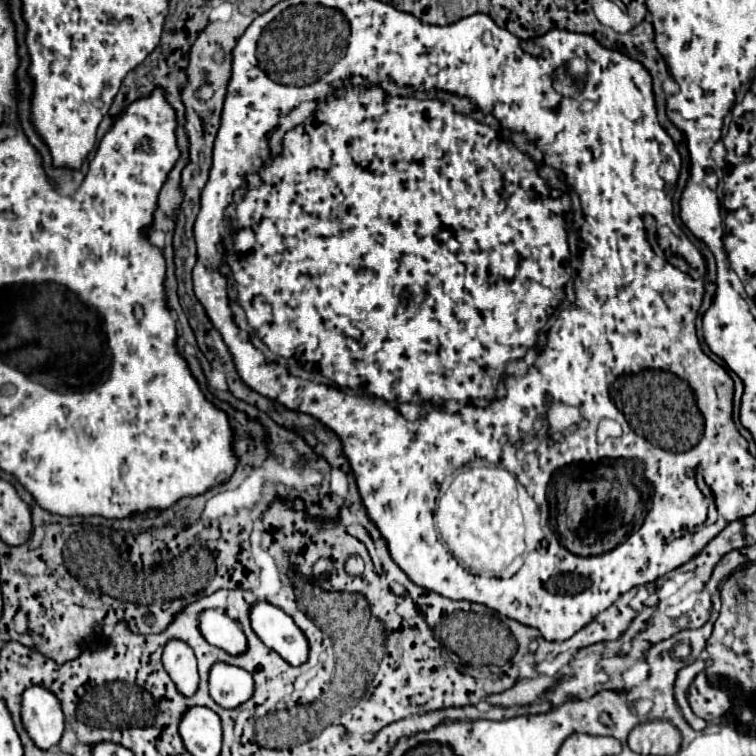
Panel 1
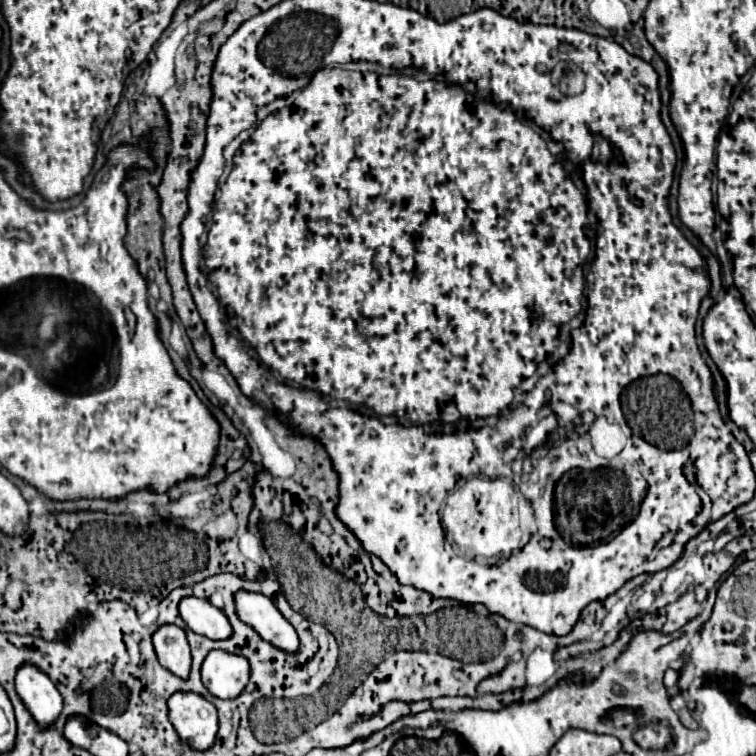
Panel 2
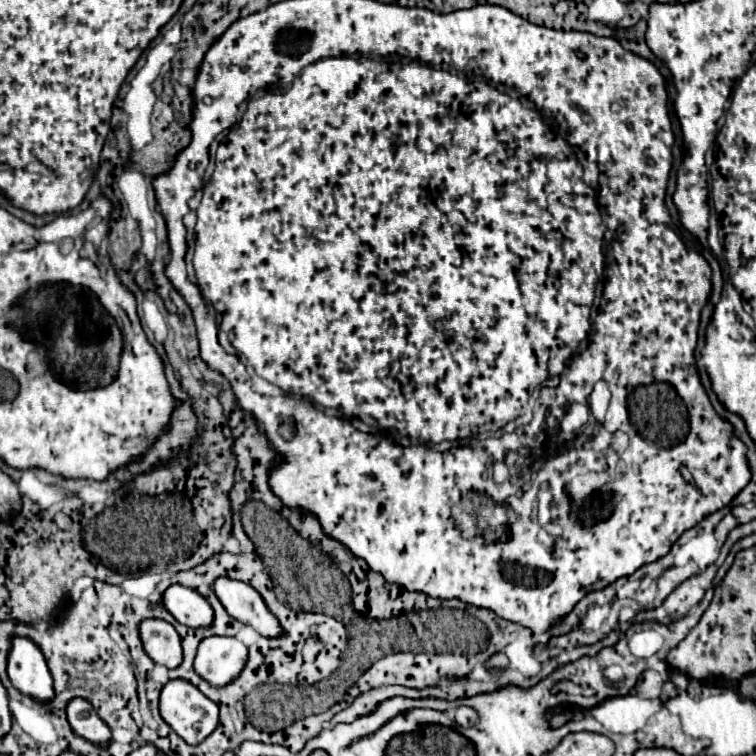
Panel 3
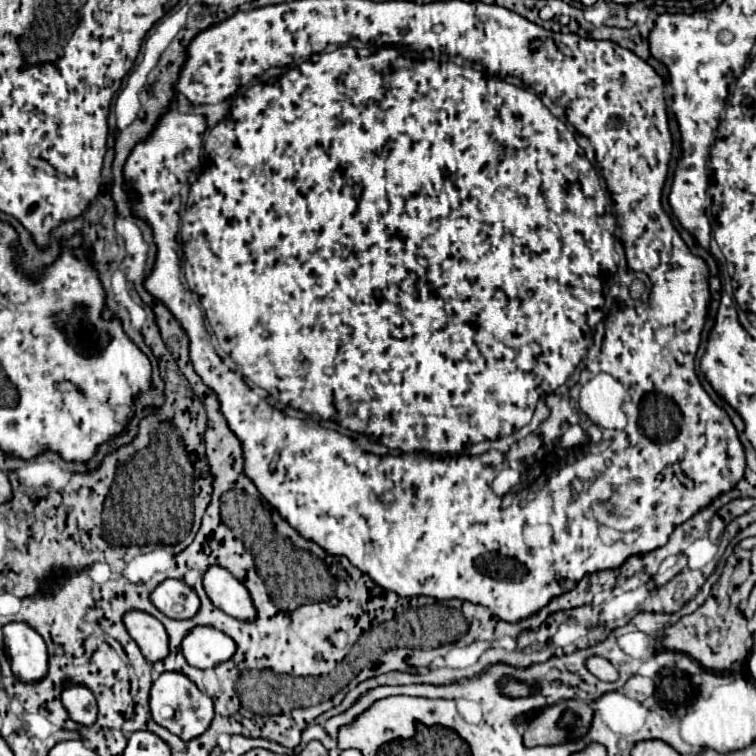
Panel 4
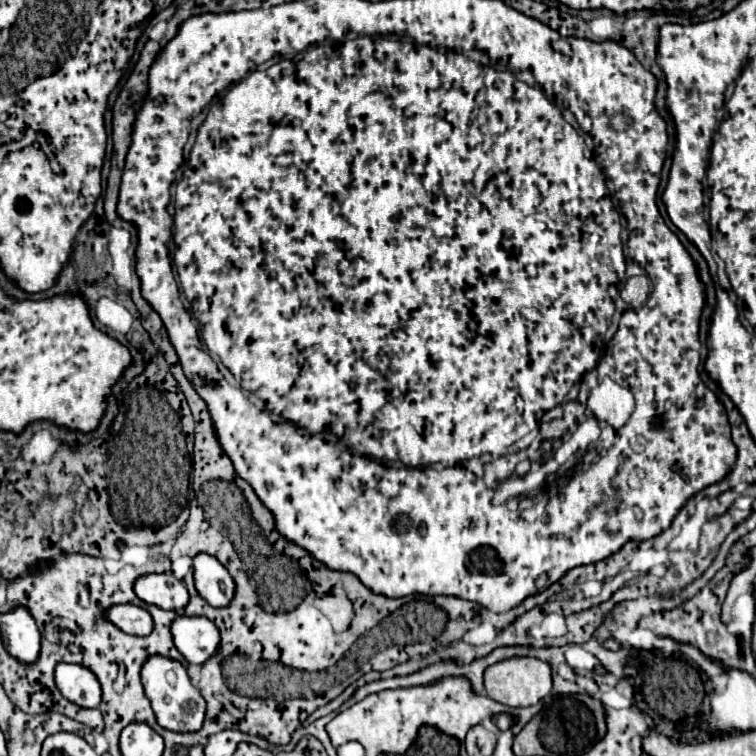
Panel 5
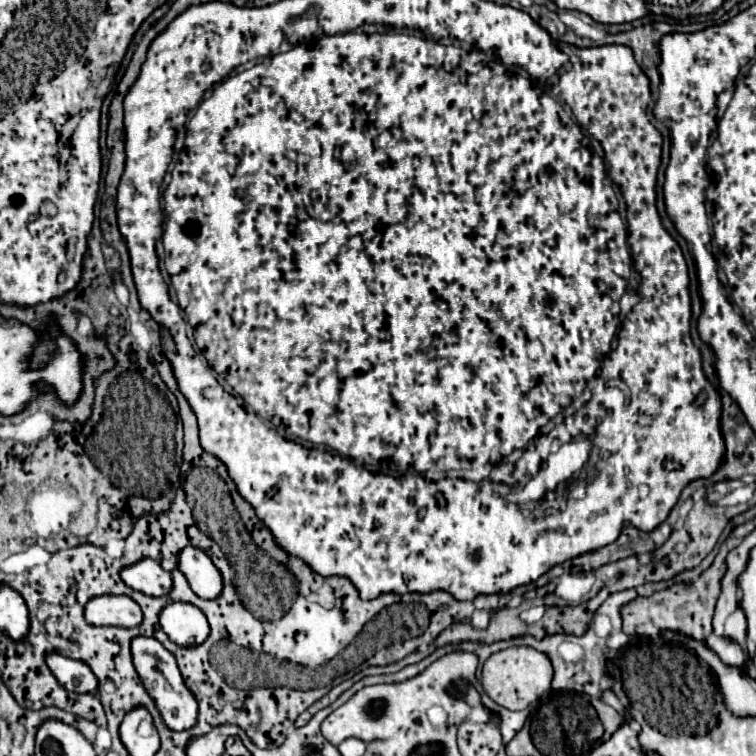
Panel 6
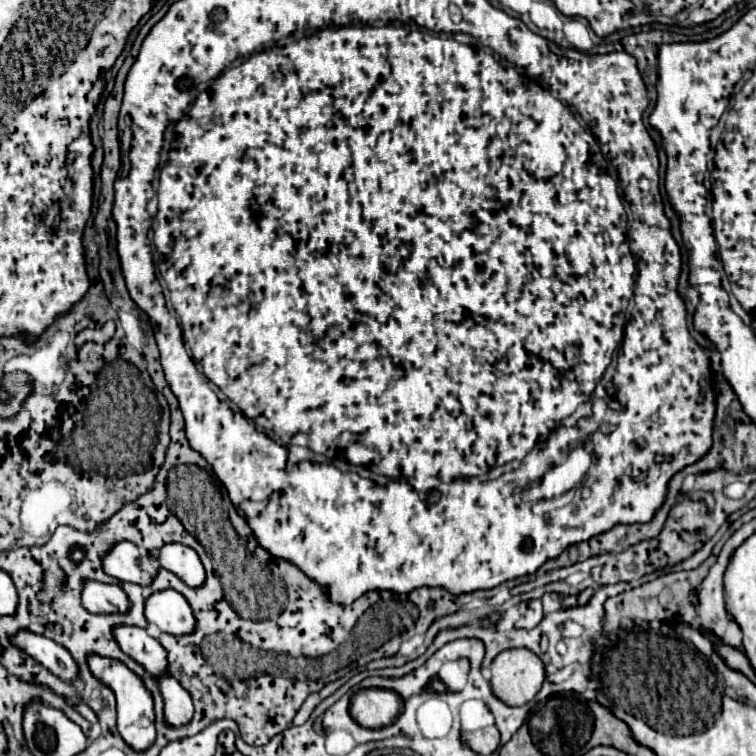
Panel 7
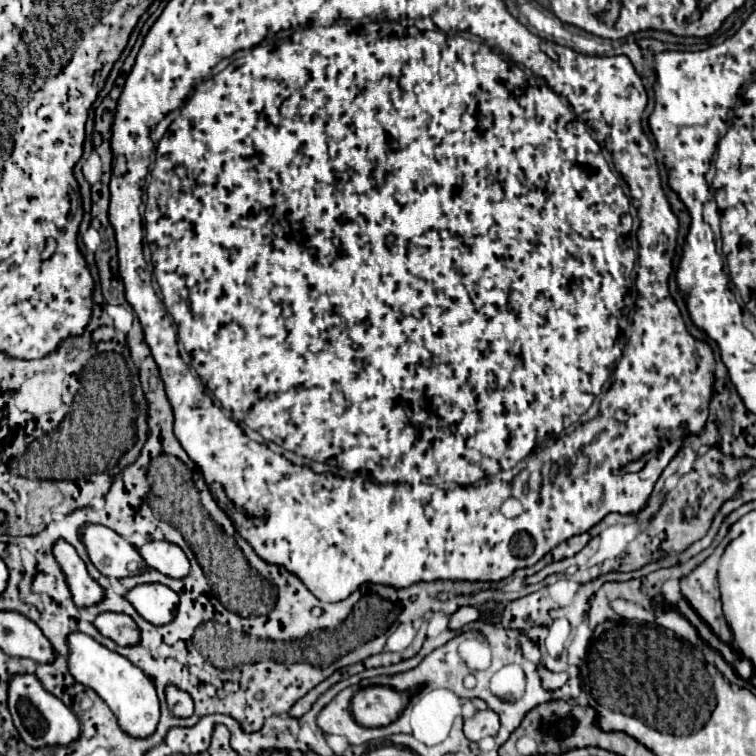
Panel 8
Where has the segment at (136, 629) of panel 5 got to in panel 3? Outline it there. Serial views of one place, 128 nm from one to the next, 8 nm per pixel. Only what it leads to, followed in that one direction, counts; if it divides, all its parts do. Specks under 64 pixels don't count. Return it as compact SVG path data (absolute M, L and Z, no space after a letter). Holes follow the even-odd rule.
M144 620L140 624L140 638L146 654L166 668L176 668L182 662L182 640L176 628L164 620Z

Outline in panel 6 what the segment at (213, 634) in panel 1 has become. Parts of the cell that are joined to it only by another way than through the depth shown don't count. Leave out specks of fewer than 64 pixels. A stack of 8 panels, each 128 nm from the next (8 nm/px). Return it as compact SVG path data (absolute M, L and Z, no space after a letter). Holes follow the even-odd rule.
M150 558L124 568L120 576L126 582L126 586L130 586L132 590L138 590L154 598L160 598L160 596L166 598L172 590L172 574L166 572L158 562Z

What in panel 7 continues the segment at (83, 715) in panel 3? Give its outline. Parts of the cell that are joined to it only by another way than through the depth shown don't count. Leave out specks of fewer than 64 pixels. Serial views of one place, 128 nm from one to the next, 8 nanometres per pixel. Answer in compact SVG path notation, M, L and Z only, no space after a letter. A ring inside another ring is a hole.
M24 630L24 632L18 632L16 638L12 638L12 644L22 648L26 654L30 654L42 666L46 666L60 680L64 680L68 684L76 682L76 674L80 674L76 660L72 658L72 654L66 648L62 648L54 640Z

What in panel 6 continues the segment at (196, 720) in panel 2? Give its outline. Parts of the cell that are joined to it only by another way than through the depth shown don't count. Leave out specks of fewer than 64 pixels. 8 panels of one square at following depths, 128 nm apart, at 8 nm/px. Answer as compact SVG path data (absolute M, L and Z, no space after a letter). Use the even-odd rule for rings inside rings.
M138 636L132 640L132 656L134 656L136 672L138 672L140 680L144 682L146 692L152 696L164 724L170 730L192 728L198 718L198 702L196 702L194 694L188 690L188 686L184 684L184 678L178 670L176 658L168 650L164 650L164 646L158 640L146 638L146 636Z

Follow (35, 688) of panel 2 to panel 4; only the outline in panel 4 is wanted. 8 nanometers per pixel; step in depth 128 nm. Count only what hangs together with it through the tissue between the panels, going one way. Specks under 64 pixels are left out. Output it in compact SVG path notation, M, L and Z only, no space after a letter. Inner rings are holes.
M10 622L2 630L12 674L26 684L44 680L48 676L48 652L42 636L24 622Z

